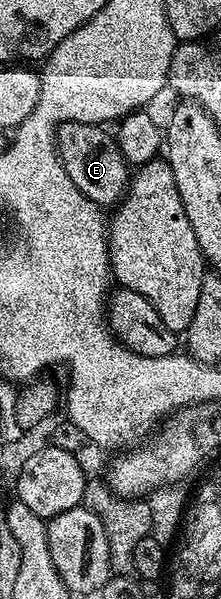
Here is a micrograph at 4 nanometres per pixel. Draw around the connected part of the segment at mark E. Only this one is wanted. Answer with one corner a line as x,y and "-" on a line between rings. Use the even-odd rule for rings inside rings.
63,121
56,128
56,154
61,167
66,171
66,175
70,175
70,183
74,183
74,187
78,187
78,191
82,191
82,195
86,195
86,199
90,199
98,207
115,206
124,196
130,180
130,166
116,145
115,136
106,130
104,125
89,127
86,123
77,121

